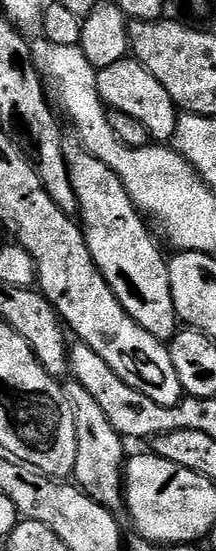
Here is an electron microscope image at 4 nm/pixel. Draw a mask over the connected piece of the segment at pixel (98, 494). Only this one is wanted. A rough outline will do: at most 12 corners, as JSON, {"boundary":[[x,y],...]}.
{"boundary":[[84,386],[65,389],[76,418],[77,487],[124,504],[119,436]]}

